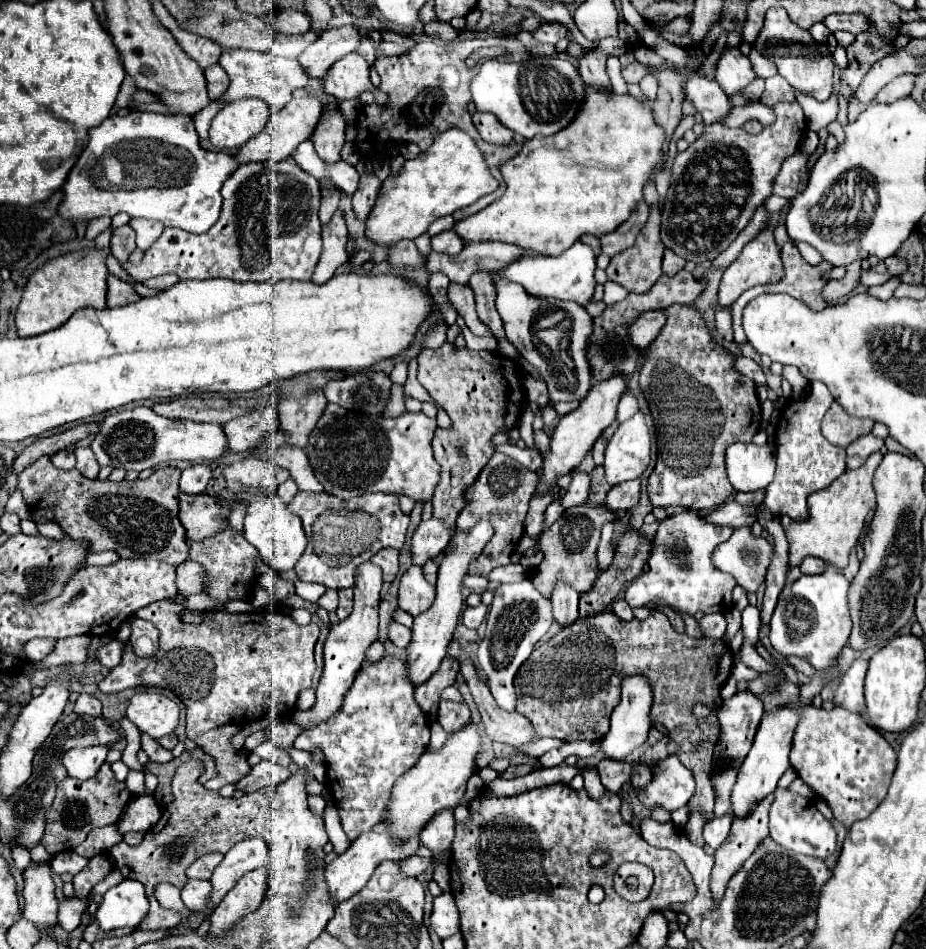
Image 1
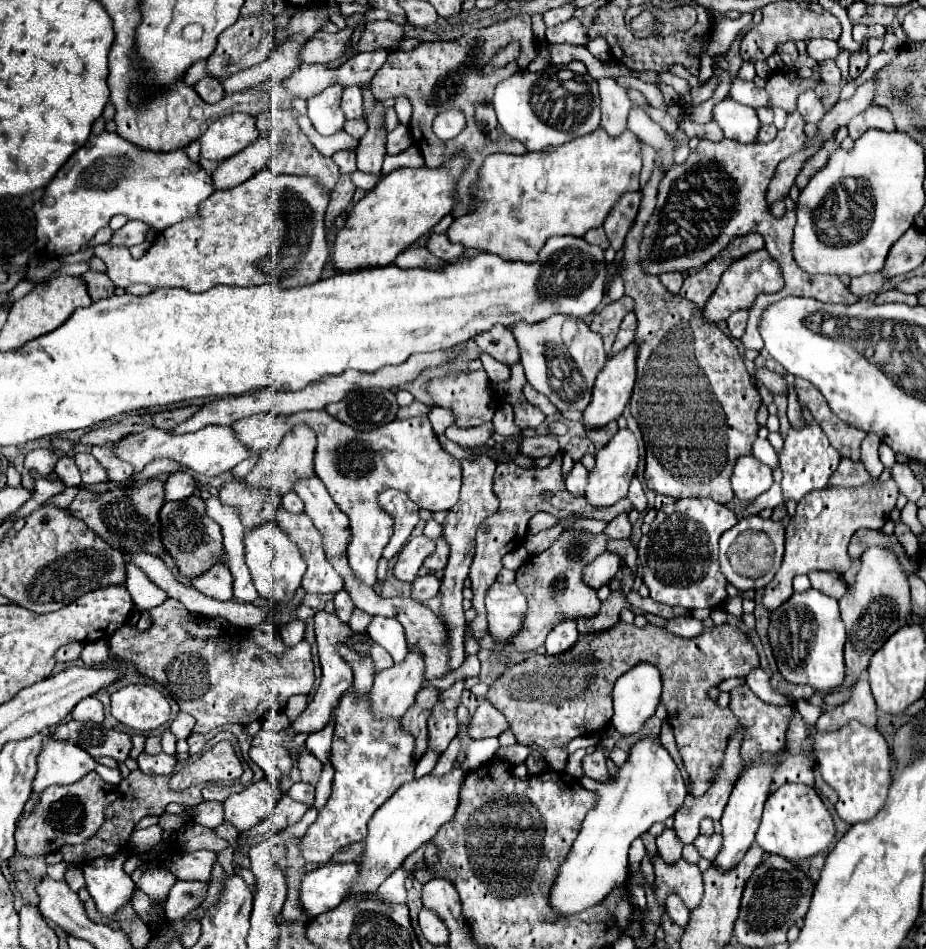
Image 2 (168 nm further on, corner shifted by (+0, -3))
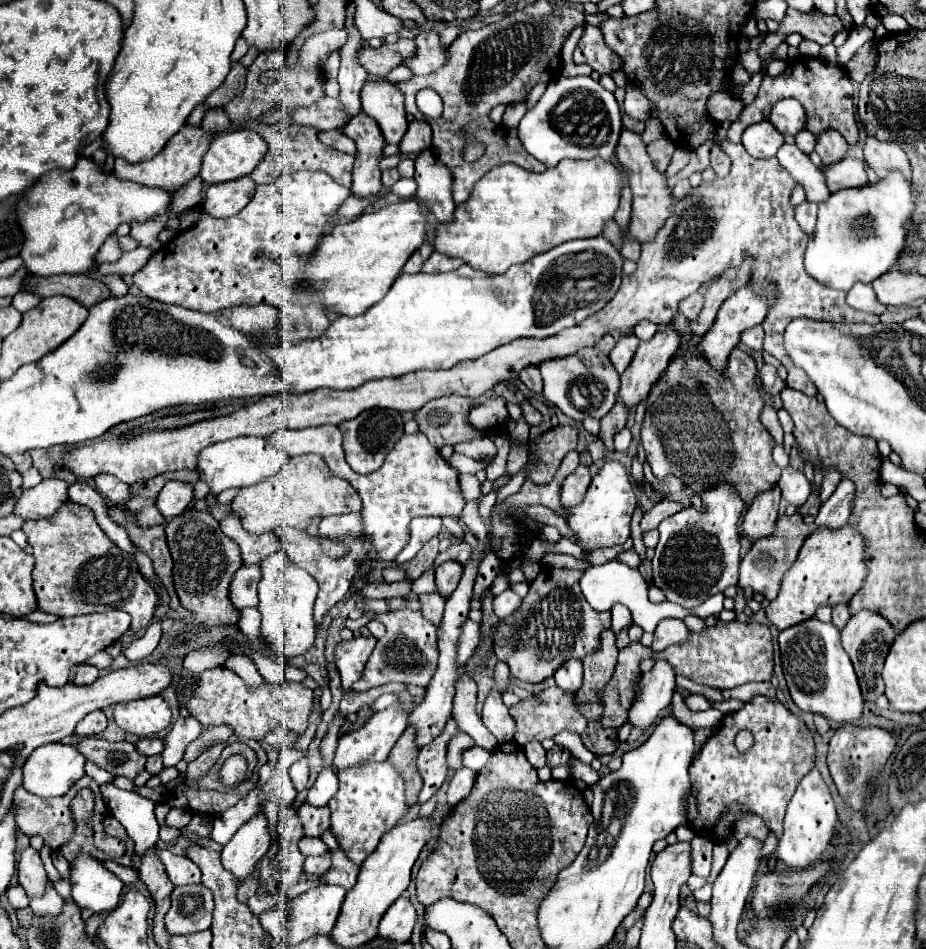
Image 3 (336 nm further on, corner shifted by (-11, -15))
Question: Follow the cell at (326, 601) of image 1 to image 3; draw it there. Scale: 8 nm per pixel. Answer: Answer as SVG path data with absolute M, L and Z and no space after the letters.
M351 638L345 642L339 642L335 646L335 666L339 670L341 676L341 686L343 686L343 694L353 692L353 684L363 676L365 664L375 648L375 638Z

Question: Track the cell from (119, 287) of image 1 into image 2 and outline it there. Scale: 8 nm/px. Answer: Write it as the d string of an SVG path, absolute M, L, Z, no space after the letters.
M88 270L80 278L86 282L86 288L88 288L92 300L100 300L100 298L106 298L106 296L112 296L114 294L112 280L106 274L102 274L102 272Z

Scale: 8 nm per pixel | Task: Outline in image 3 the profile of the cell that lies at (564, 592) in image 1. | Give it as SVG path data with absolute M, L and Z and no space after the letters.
M567 660L563 666L555 672L555 682L565 692L575 692L581 688L583 682L583 664L581 660Z

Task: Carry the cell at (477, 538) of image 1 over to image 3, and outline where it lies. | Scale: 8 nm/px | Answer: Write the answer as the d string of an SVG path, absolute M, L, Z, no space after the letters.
M395 702L385 710L375 712L365 726L361 726L359 730L341 736L339 744L337 744L337 752L335 752L335 760L333 760L333 770L341 770L341 768L349 768L349 764L359 764L365 760L385 760L391 752L391 748L395 746L395 742L399 740L399 736L403 734L403 730L409 724L409 712L405 710L403 702Z

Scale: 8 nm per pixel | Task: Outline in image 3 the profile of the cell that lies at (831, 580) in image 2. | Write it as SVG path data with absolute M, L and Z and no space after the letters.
M833 604L833 620L837 624L837 628L843 628L847 624L847 620L851 618L851 612L849 612L849 604Z

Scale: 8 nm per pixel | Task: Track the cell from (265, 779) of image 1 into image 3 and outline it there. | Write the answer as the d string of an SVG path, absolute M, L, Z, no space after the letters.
M259 812L251 820L247 820L225 844L221 852L223 866L233 872L239 882L245 880L245 876L253 872L255 862L267 852L269 840L267 816L265 812Z

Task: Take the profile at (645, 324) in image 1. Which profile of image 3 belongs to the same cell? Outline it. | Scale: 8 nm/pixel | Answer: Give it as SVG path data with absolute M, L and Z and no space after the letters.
M627 334L627 336L623 336L623 338L615 344L615 348L611 350L609 358L611 358L611 362L613 362L613 366L617 368L619 374L623 374L625 368L629 366L629 362L633 360L635 350L639 348L639 344L641 344L641 340L639 340L635 334Z

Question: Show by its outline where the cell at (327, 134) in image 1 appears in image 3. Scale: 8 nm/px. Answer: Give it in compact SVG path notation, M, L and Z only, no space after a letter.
M349 4L345 28L349 28L349 32L353 32L353 36L349 36L347 44L341 48L341 68L339 68L339 76L337 76L337 82L341 86L339 102L341 102L347 118L361 112L361 88L367 80L367 72L363 68L357 68L357 64L353 64L353 56L357 56L357 48L363 46L363 40L353 26L353 14L355 14L355 4Z

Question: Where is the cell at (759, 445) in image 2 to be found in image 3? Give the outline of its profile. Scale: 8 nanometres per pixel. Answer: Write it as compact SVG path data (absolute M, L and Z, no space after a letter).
M787 464L787 468L783 468L783 474L781 474L777 486L781 488L783 498L787 500L787 504L795 504L795 506L805 504L805 500L811 494L809 480L805 478L803 472L795 470L791 464Z

